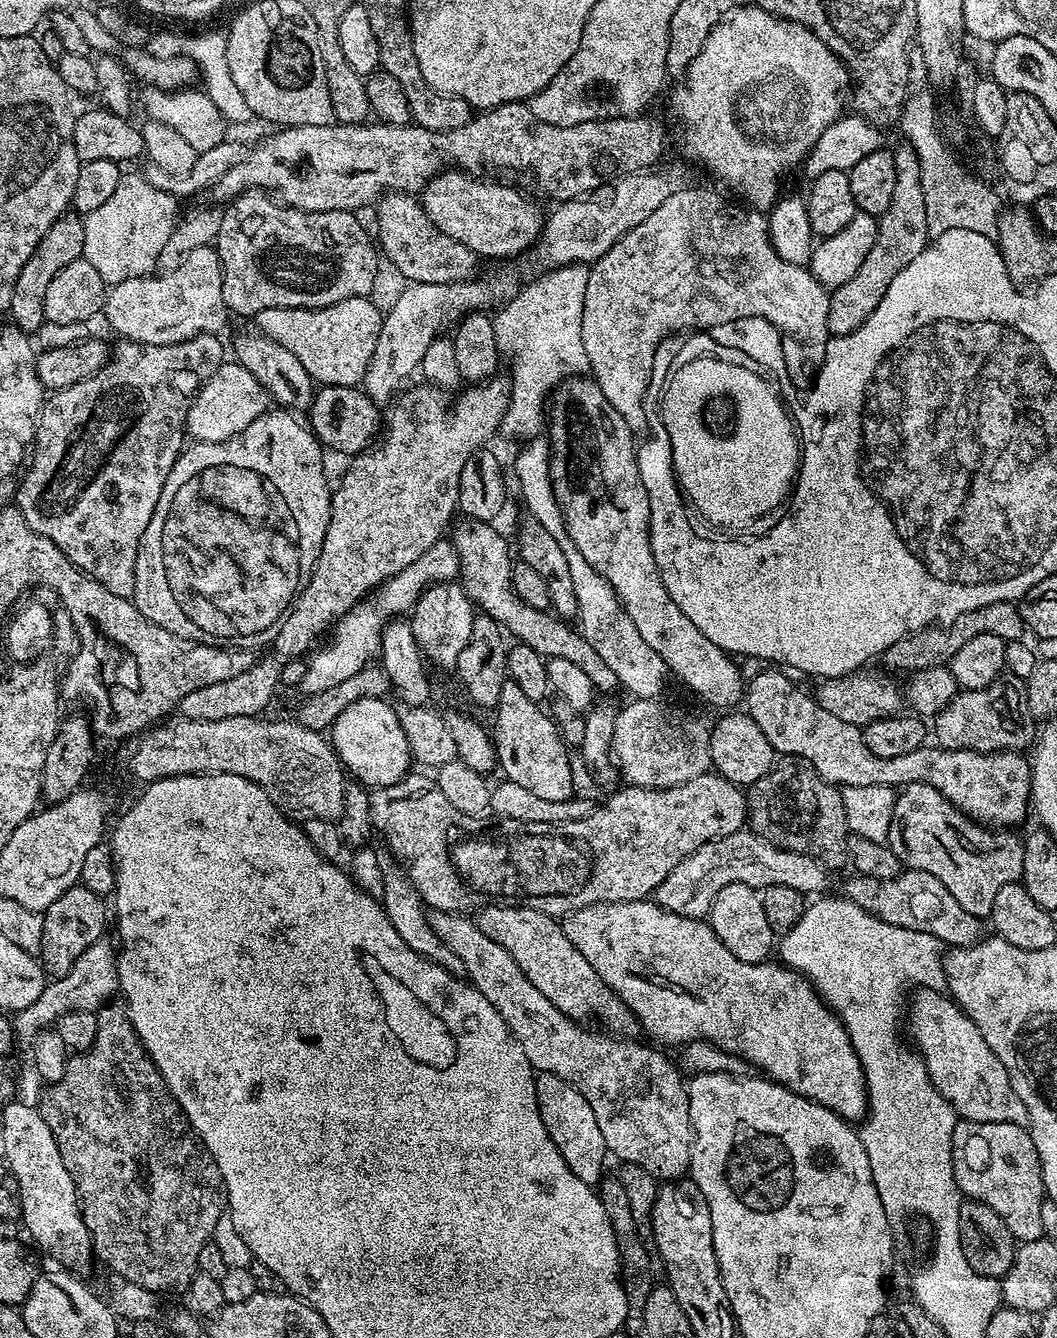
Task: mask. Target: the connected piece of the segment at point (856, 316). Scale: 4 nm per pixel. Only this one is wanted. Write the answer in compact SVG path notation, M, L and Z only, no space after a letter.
M900 142L897 148L893 147L891 154L896 171L894 195L886 214L878 218L878 238L874 238L870 254L866 254L862 266L854 270L854 278L850 278L846 286L838 286L831 293L828 330L832 336L845 336L858 330L858 326L862 326L862 322L874 314L890 282L894 282L894 278L898 278L898 274L902 274L902 270L906 270L906 266L910 266L910 262L914 262L914 258L918 258L918 254L922 254L922 250L930 243L918 155L907 142Z

